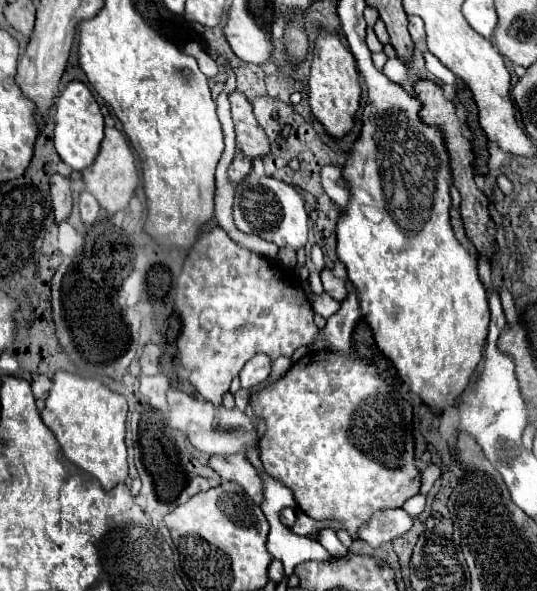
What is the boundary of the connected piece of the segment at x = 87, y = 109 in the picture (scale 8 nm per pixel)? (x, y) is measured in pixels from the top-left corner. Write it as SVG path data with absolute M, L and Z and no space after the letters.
M69 82L63 94L57 98L57 110L55 110L55 150L61 156L61 160L71 166L73 170L85 170L91 166L99 152L99 144L103 140L103 114L99 110L99 104L95 102L93 94L83 82Z

